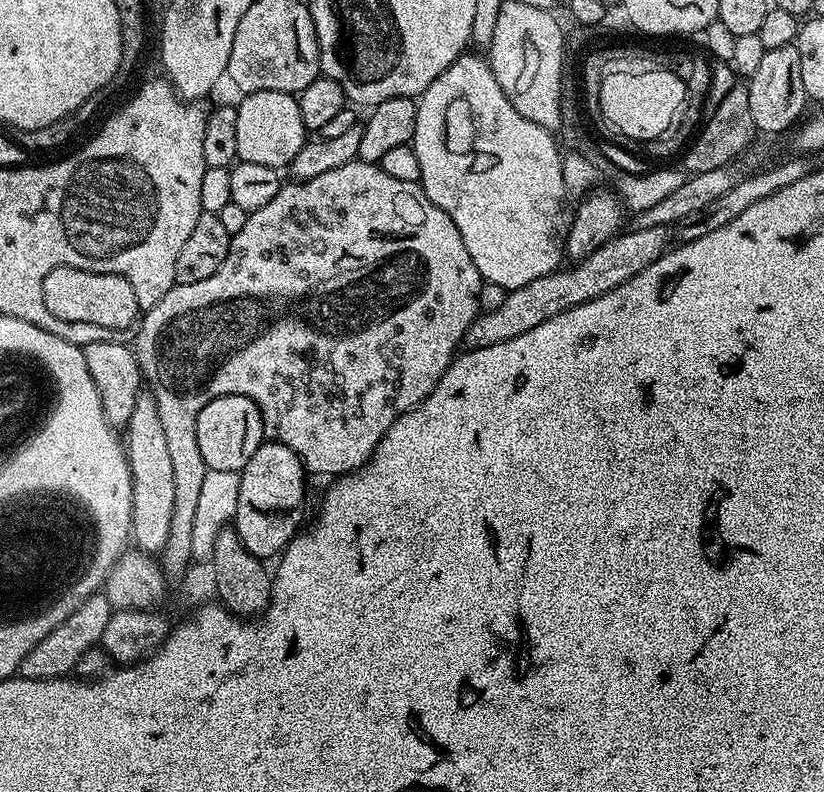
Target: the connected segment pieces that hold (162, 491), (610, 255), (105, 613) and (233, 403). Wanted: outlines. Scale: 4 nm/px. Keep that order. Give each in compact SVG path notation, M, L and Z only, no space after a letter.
M141 390L134 402L134 414L126 425L126 455L132 475L132 535L135 547L149 554L165 551L174 514L174 465L166 447L158 406L151 392Z
M667 224L650 226L649 228L633 227L632 232L628 231L621 231L620 235L585 256L583 260L573 263L571 265L573 268L569 272L557 270L542 278L534 278L534 282L526 282L526 286L511 289L506 302L502 302L502 306L498 306L498 310L481 311L476 321L466 330L463 347L471 350L494 346L498 342L510 342L510 338L518 338L518 334L526 334L526 330L534 330L534 326L542 326L542 322L546 322L546 318L554 318L554 314L562 314L582 302L590 302L594 298L622 286L622 282L634 278L634 274L642 274L642 270L646 270L646 266L650 266L650 262L662 258L670 247L670 241L668 241L668 236L670 240L670 228Z
M103 591L93 593L64 622L50 630L50 634L46 634L46 638L42 638L42 642L38 642L38 646L34 646L26 658L22 658L19 675L31 680L58 680L67 677L75 669L78 658L99 645L102 630L106 630L106 622L110 622L113 611Z
M241 394L239 396L216 396L206 406L202 406L202 414L198 414L196 423L196 437L198 438L198 454L202 454L202 462L209 473L212 472L243 472L246 462L258 450L260 444L265 443L264 423L262 414L258 410L255 399L251 395Z

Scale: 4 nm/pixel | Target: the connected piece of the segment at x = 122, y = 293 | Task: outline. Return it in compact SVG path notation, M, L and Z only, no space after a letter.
M60 266L43 279L42 296L50 314L68 322L85 322L121 332L131 329L140 314L137 298L130 284L120 275L94 274L77 267Z

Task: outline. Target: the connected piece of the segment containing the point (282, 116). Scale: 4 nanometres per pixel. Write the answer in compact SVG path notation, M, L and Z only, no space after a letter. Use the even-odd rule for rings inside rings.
M262 90L249 92L244 101L236 104L238 110L238 157L246 162L258 162L258 166L270 166L277 170L289 167L306 143L306 129L302 122L302 110L298 110L296 96L290 92Z

